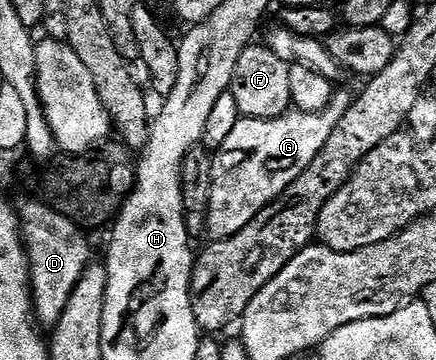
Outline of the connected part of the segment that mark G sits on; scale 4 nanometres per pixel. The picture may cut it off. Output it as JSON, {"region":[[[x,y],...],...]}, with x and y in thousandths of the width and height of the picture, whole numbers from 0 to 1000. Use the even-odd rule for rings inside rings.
{"region":[[[766,253],[759,283],[741,311],[683,311],[665,306],[640,328],[573,333],[553,328],[507,411],[486,436],[484,539],[470,628],[489,667],[518,667],[530,650],[548,650],[585,594],[594,594],[624,561],[713,450],[722,428],[750,406],[759,361],[778,350],[778,328],[796,317],[814,267],[805,253]]]}

